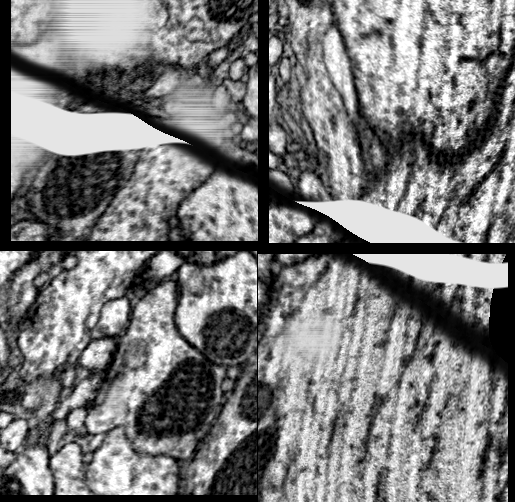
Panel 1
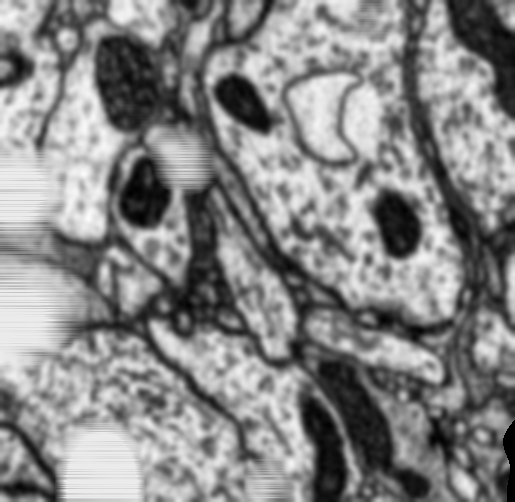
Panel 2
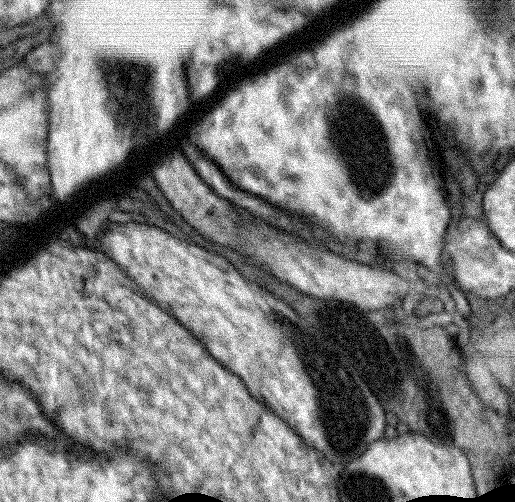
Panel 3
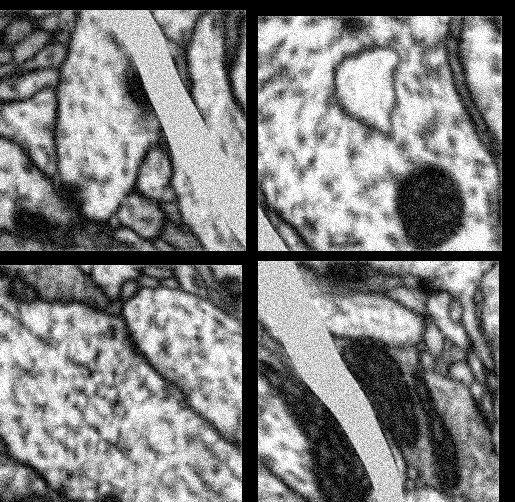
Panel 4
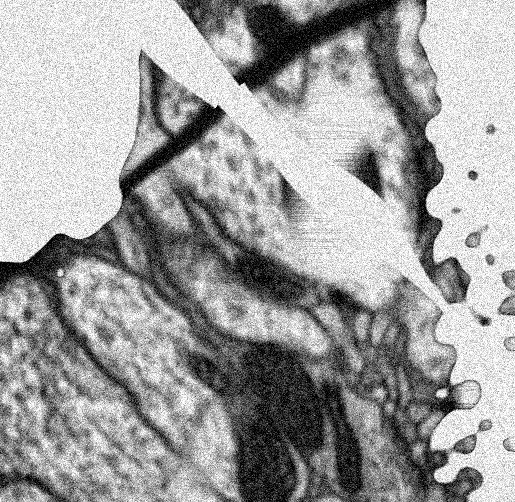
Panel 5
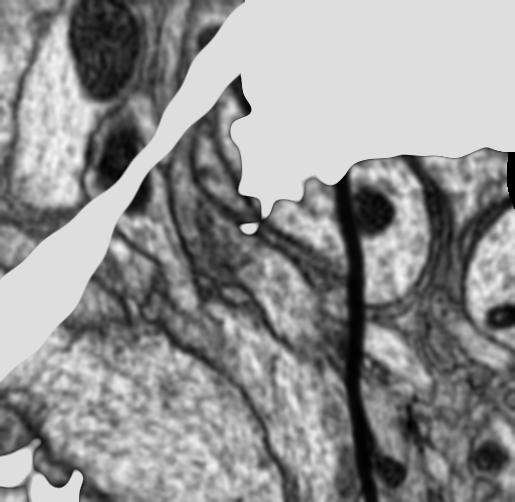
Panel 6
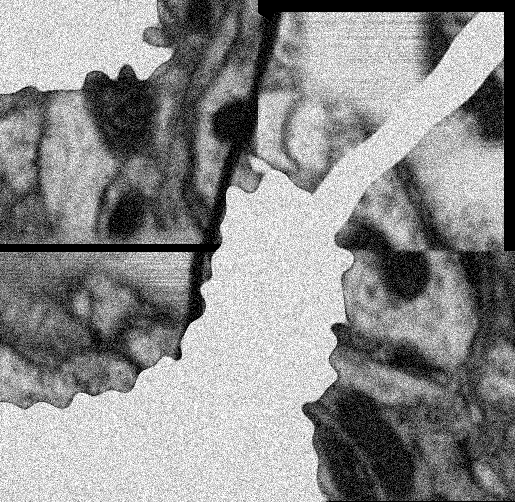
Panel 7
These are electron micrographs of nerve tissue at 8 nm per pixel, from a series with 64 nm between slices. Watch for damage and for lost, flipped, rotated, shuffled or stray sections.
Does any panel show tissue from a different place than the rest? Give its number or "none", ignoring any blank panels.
1

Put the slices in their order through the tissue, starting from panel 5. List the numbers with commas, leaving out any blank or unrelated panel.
5, 4, 3, 7, 2, 6

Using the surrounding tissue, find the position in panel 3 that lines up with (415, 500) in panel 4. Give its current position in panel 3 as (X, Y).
(400, 446)

